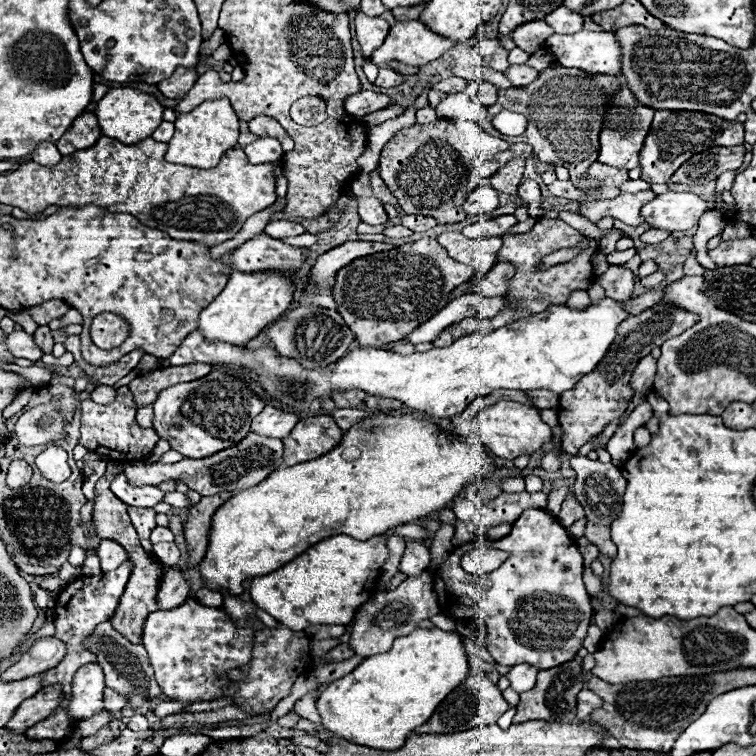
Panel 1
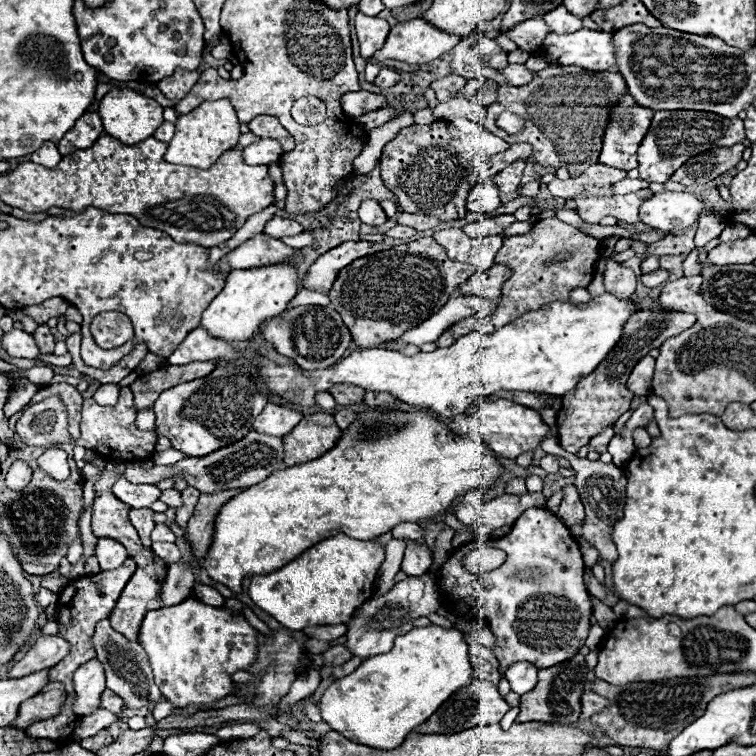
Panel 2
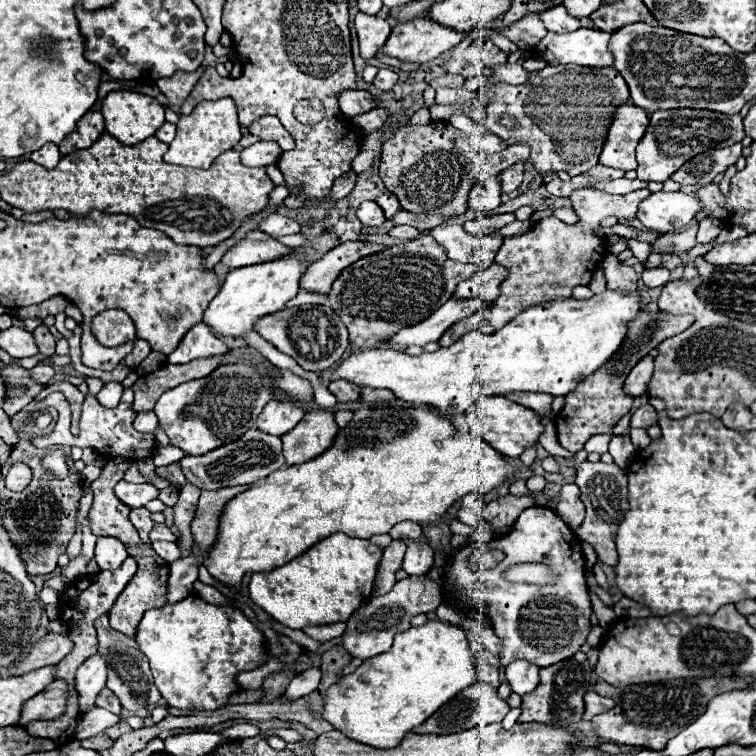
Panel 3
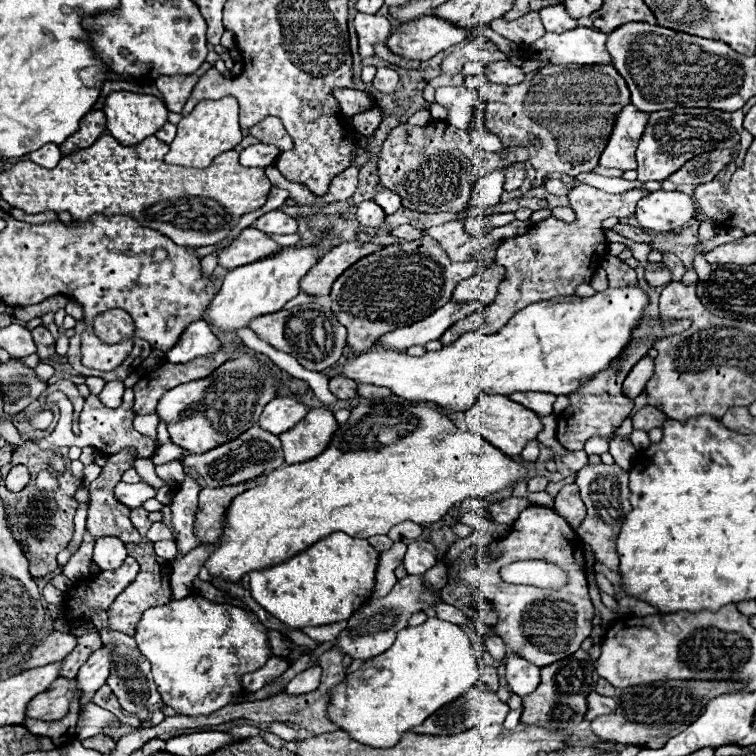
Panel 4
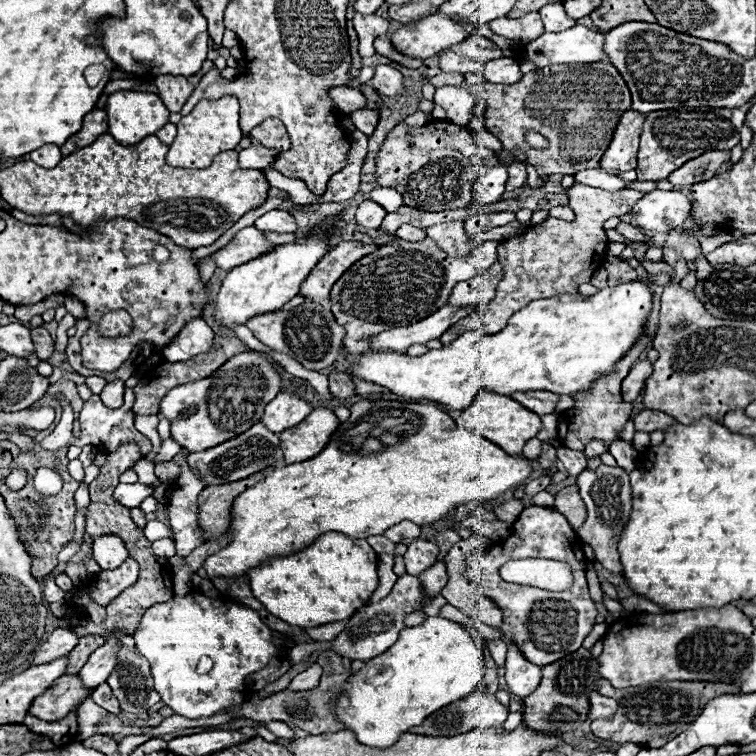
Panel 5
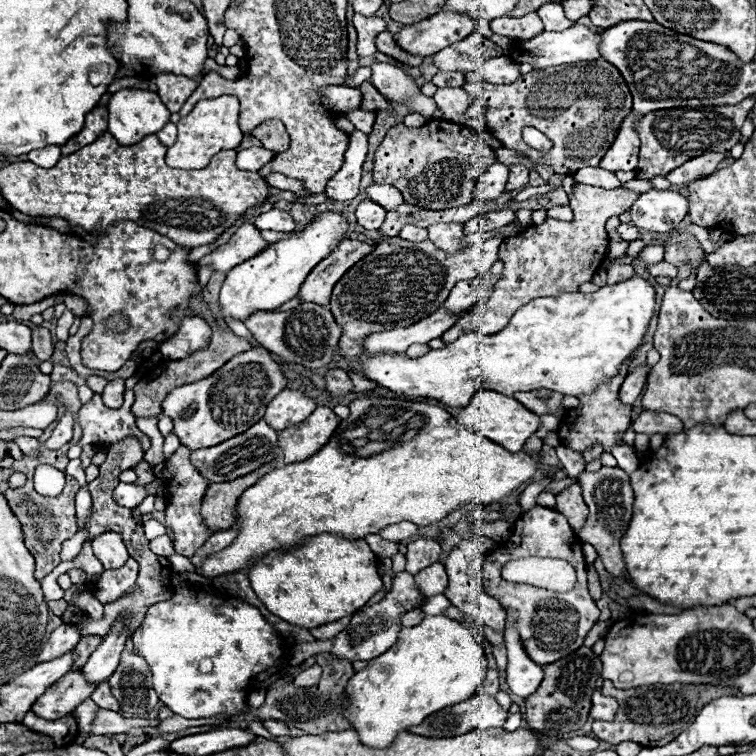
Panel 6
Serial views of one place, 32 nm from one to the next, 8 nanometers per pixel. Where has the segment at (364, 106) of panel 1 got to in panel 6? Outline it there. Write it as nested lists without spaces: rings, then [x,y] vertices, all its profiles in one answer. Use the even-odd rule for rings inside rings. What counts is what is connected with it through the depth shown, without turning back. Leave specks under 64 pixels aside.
[[[326,86],[320,88],[320,96],[326,98],[328,108],[332,112],[348,112],[354,108],[360,108],[360,90],[358,88],[350,88],[350,86]]]

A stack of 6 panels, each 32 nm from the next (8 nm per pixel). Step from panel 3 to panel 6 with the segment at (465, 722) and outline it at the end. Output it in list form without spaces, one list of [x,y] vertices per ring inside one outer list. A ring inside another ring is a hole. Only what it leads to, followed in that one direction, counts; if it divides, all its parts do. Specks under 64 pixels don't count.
[[[476,692],[470,700],[430,714],[422,724],[406,728],[426,738],[454,738],[476,728],[500,728],[508,712],[502,712],[494,696]]]

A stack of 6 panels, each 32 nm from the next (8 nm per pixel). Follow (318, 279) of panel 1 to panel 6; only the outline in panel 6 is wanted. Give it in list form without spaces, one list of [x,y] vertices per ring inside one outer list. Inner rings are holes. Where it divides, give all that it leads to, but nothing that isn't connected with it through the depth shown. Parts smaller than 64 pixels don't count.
[[[344,240],[330,256],[326,256],[320,264],[312,268],[296,298],[300,302],[314,302],[328,306],[334,284],[346,274],[348,268],[352,268],[352,264],[362,260],[362,256],[370,254],[372,250],[374,246],[370,244],[358,240]]]

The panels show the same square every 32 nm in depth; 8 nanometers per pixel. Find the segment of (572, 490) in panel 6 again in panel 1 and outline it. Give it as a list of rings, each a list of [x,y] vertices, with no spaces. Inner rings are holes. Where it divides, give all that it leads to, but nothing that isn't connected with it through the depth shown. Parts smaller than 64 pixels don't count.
[[[570,492],[570,494],[566,496],[566,500],[562,502],[562,510],[560,510],[560,514],[558,514],[558,520],[568,528],[568,526],[572,526],[576,520],[580,520],[580,518],[584,518],[584,508],[582,508],[582,504],[576,500],[574,492]]]

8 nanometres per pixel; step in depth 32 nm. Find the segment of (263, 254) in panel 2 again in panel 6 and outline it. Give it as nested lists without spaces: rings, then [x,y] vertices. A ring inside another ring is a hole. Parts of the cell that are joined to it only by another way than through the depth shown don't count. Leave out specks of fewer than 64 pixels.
[[[242,224],[226,244],[200,258],[198,266],[212,266],[214,272],[228,272],[242,260],[262,252],[266,246],[268,242],[262,240],[260,230],[254,228],[254,224]]]

